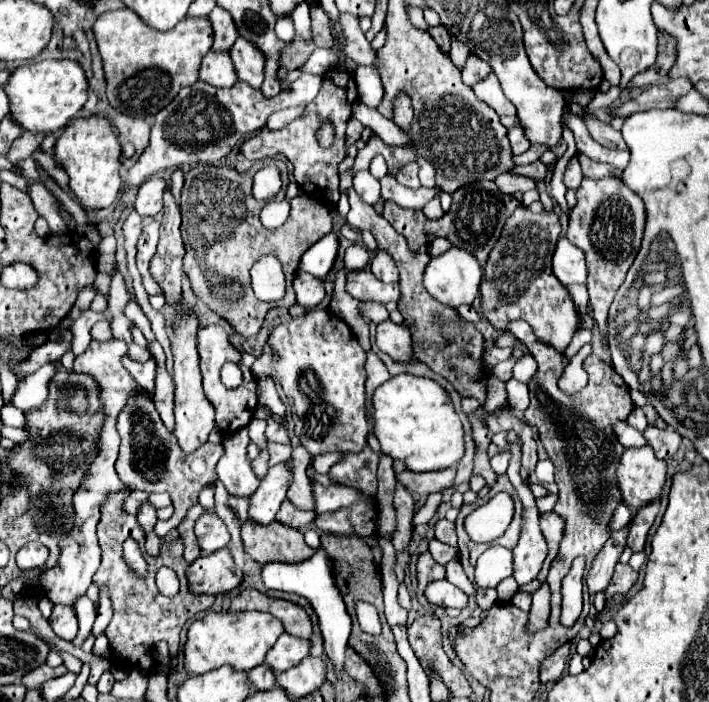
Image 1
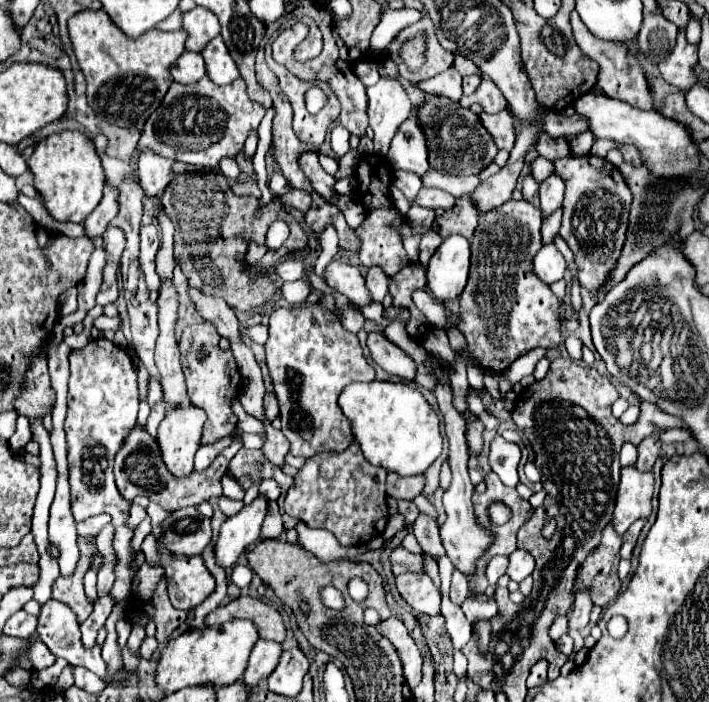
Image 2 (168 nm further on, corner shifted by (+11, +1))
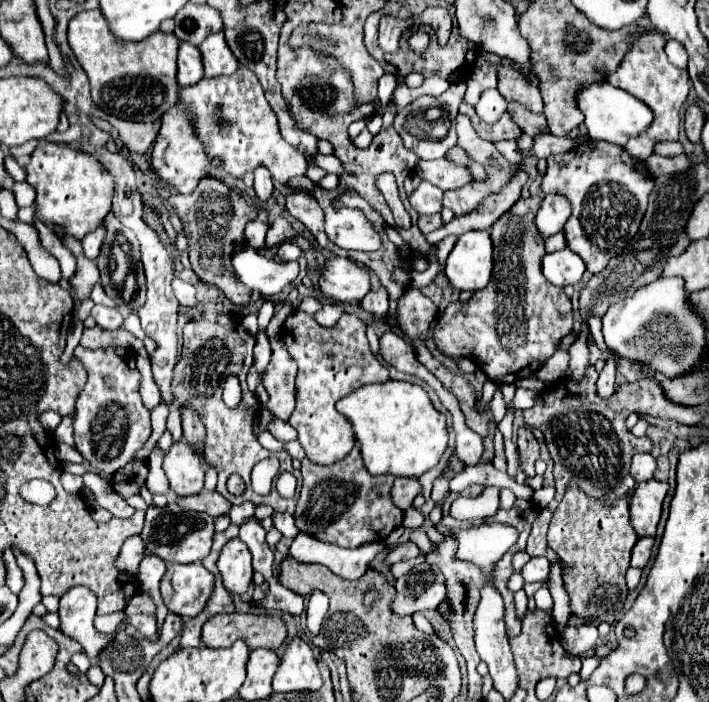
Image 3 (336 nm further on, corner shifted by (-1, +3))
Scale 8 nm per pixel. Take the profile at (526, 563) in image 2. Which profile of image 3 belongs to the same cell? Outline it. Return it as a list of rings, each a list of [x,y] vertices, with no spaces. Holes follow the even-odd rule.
[[[532,557],[524,567],[522,567],[522,577],[526,583],[532,581],[546,581],[548,579],[548,569],[550,563],[546,557]]]

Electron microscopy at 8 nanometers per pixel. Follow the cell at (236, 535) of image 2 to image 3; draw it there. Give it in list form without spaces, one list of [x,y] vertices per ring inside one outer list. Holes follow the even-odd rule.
[[[238,537],[230,539],[218,557],[218,569],[222,573],[224,587],[230,593],[242,595],[248,589],[254,575],[252,555],[248,551],[248,545],[244,545]]]

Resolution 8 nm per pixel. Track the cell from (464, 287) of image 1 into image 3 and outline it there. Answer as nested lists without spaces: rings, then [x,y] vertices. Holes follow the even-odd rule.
[[[468,231],[458,237],[446,259],[448,283],[456,289],[478,291],[490,281],[492,241],[488,231]]]

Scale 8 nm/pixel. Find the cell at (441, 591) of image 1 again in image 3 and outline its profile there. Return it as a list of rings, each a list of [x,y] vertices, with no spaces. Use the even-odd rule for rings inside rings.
[[[430,563],[414,565],[406,575],[398,577],[396,591],[398,595],[392,603],[392,611],[398,615],[438,609],[438,605],[446,599],[444,575]]]

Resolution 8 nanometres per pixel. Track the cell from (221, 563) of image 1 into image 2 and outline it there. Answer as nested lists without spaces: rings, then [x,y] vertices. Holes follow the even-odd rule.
[[[200,555],[192,559],[172,557],[164,565],[164,571],[166,571],[164,577],[166,577],[170,603],[176,609],[190,611],[214,591],[214,579],[204,567],[204,561],[200,559]]]

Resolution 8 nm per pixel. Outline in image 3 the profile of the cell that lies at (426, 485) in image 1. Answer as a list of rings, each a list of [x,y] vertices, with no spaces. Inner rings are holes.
[[[398,477],[394,481],[392,487],[392,497],[394,497],[394,505],[398,505],[402,511],[412,507],[412,501],[416,495],[422,493],[422,485],[418,479],[412,477]]]

